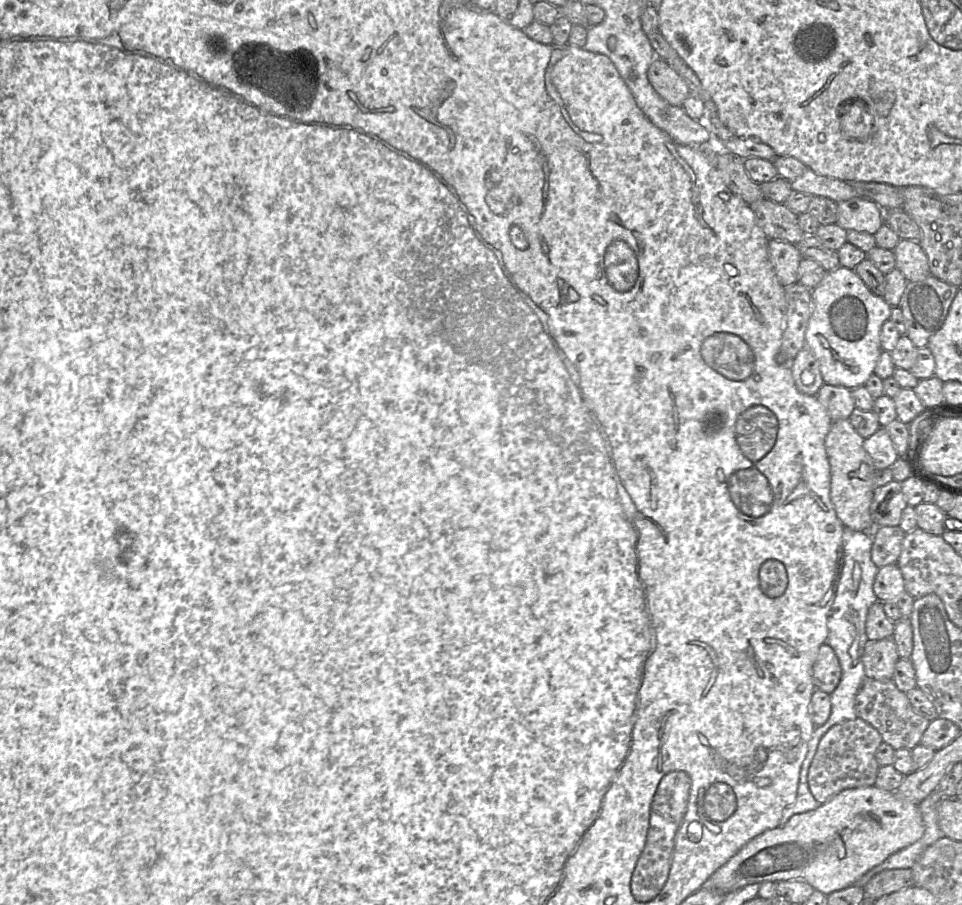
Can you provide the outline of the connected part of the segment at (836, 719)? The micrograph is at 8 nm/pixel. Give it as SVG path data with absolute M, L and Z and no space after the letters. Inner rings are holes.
M844 527L843 566L835 598L829 611L828 636L826 640L826 643L833 648L838 657L841 666L841 678L835 690L829 694L831 698L831 712L828 720L823 725L815 727L808 742L808 751L800 769L796 800L784 810L779 827L784 826L793 815L815 810L821 805L810 792L808 784L809 767L815 756L819 741L832 726L857 718L856 695L866 679L863 664L864 649L868 641L866 618L870 607L878 601L873 590L873 584L879 568L871 559L871 548L871 532L854 531Z

